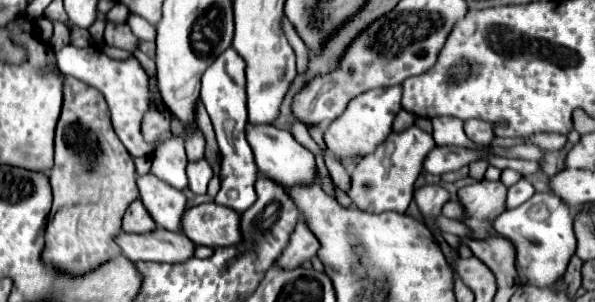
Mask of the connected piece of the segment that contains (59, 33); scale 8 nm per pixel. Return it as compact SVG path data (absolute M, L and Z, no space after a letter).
M52 21L52 23L54 23L54 35L52 35L50 43L52 43L52 49L58 51L60 47L70 43L70 29L62 21Z

